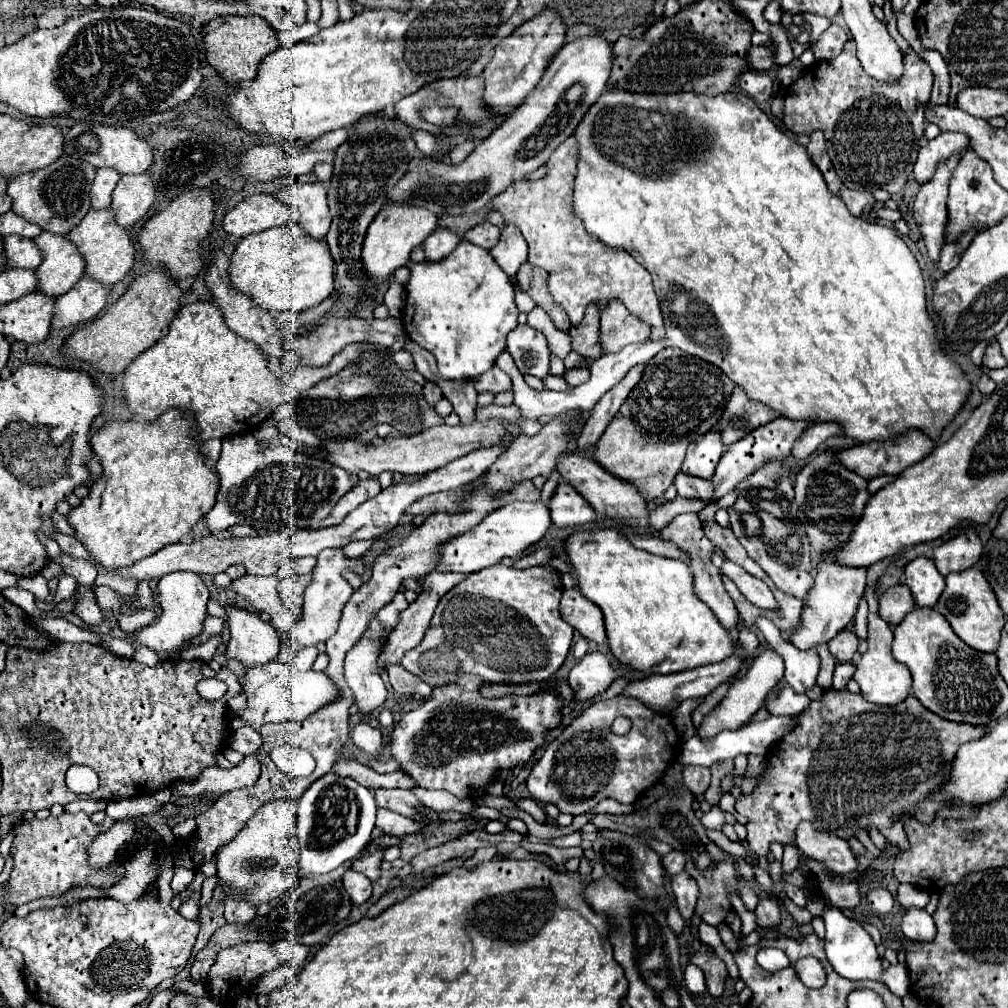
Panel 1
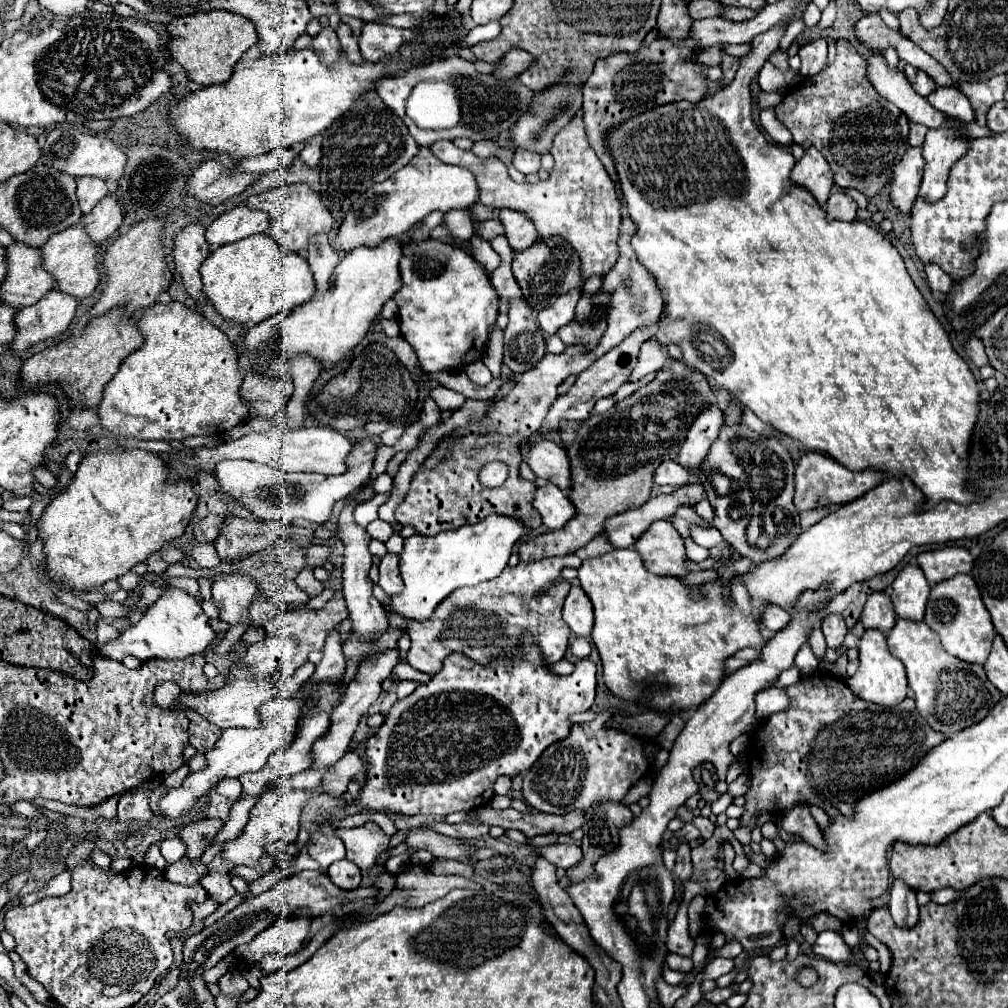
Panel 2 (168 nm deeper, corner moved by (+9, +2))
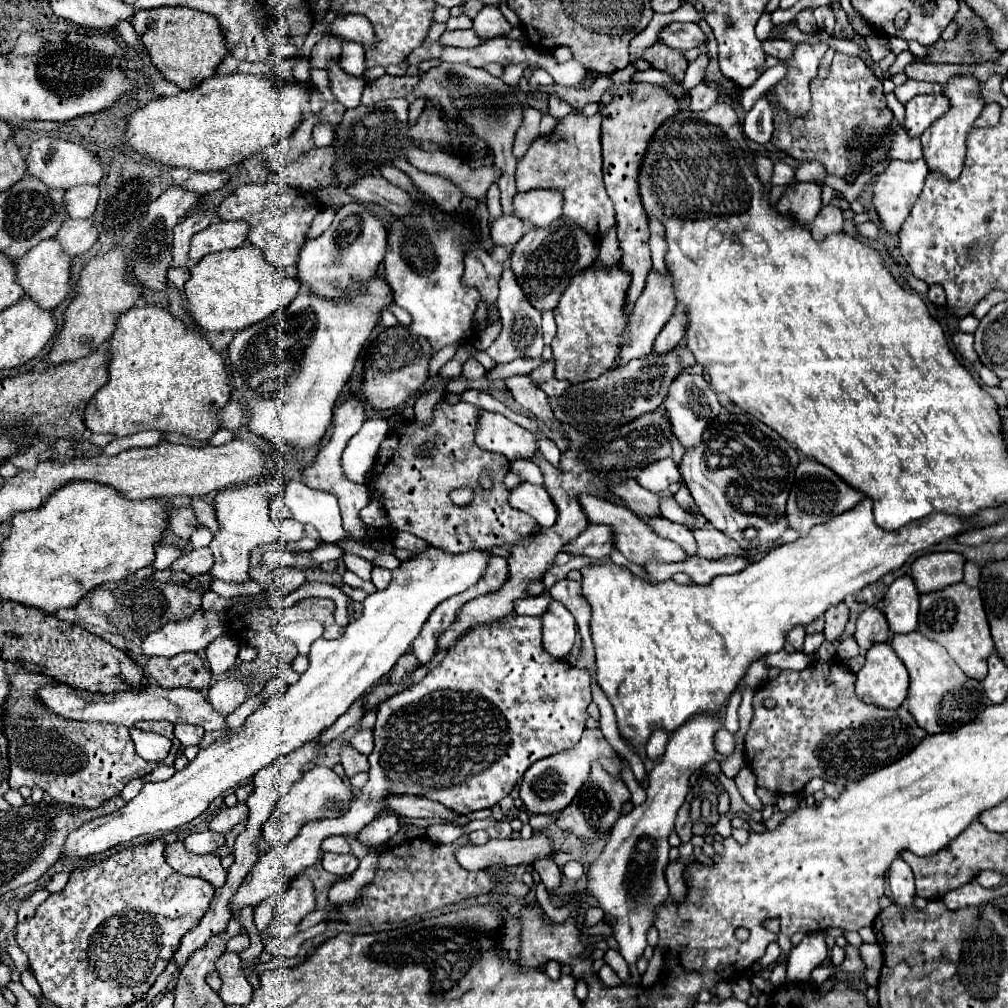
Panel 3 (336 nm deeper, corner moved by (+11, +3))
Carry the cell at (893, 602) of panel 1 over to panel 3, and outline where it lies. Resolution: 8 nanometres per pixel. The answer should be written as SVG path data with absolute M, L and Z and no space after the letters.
M868 607L866 611L862 611L862 613L858 615L854 639L858 641L858 645L860 645L862 651L866 651L872 643L888 641L890 635L892 635L892 633L890 633L890 629L888 629L886 617L884 617L884 613L882 613L878 607Z

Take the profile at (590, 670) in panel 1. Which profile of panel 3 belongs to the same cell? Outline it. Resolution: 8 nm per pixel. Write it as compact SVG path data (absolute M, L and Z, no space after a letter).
M512 613L512 615L508 615L508 617L504 619L504 625L482 625L482 627L474 627L464 639L460 639L460 641L448 651L448 655L444 657L444 661L442 661L440 665L436 665L436 667L432 667L432 669L428 671L428 675L426 675L418 685L414 685L412 689L406 689L406 691L402 691L402 693L396 693L396 695L388 697L386 701L382 701L382 703L378 705L378 711L376 711L378 719L376 719L376 725L374 725L374 751L368 755L368 761L370 761L370 771L368 771L368 773L370 773L370 779L368 779L368 783L360 789L360 793L354 795L354 799L350 801L348 811L342 813L340 817L334 817L334 819L316 819L316 821L310 821L310 823L306 823L306 825L300 829L300 833L298 833L290 843L286 843L286 845L282 845L282 847L280 847L280 845L278 845L278 847L270 847L266 853L260 853L256 865L250 869L250 873L248 873L246 879L244 879L244 883L240 885L240 889L236 891L236 895L232 897L230 909L236 911L236 909L240 909L240 907L244 907L244 905L256 907L260 901L268 899L270 895L274 895L274 897L282 895L282 893L288 889L288 885L290 885L298 875L304 873L304 869L308 869L308 867L312 867L312 865L316 863L316 859L318 859L318 855L320 855L320 845L322 845L322 841L324 841L326 837L330 837L330 835L344 835L344 837L356 835L364 825L372 823L372 821L378 819L384 811L388 811L386 799L388 799L390 795L416 795L416 797L432 799L432 801L438 801L438 803L446 805L448 809L452 809L452 811L456 811L456 813L460 813L460 815L468 815L468 813L472 813L472 811L492 807L494 803L498 803L500 799L504 799L506 795L510 795L512 787L514 787L516 783L522 781L524 771L526 771L532 763L536 763L538 759L544 759L544 757L548 757L548 755L554 755L556 751L570 749L572 745L578 743L578 739L580 739L580 735L582 735L582 731L584 731L584 723L586 723L586 719L588 719L586 707L588 707L590 703L592 703L592 693L590 693L590 671L588 671L588 669L572 667L572 665L568 665L566 661L556 659L556 657L552 657L550 653L546 653L546 649L544 649L544 645L542 645L542 633L540 633L540 619L538 619L538 617L516 617L516 615Z

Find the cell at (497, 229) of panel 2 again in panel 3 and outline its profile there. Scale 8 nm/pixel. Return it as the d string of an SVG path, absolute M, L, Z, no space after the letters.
M502 215L490 225L490 239L502 247L512 247L516 241L520 241L522 235L524 235L524 225L518 217L512 215Z

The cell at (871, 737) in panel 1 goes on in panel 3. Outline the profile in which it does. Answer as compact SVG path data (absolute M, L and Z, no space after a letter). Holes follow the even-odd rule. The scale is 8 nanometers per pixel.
M832 659L832 661L812 661L812 663L808 665L808 669L802 669L802 671L782 671L776 679L768 681L764 687L760 687L760 689L756 691L754 701L752 701L752 705L754 705L754 717L752 717L752 723L750 723L750 729L748 729L748 733L746 733L744 743L746 743L748 767L754 771L756 781L758 781L758 787L768 789L768 791L772 791L772 793L798 795L812 777L822 777L822 779L828 781L828 783L838 783L838 781L842 781L842 783L854 783L854 781L870 775L870 773L874 773L874 771L878 771L878 769L882 769L882 767L886 767L886 765L902 759L904 755L908 755L908 753L928 735L922 727L916 725L916 721L914 721L914 717L912 717L912 713L908 711L906 705L902 705L902 707L898 707L898 709L880 709L880 707L876 707L876 705L866 705L866 703L862 703L862 701L856 697L856 693L854 693L854 681L856 681L854 673L844 671L842 665L840 665L840 661L836 661L836 659ZM768 697L776 701L776 707L774 707L774 709L766 709L766 707L762 705L762 701L768 699Z

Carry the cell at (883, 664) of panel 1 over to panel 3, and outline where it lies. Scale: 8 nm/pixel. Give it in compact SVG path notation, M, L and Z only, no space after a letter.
M874 643L866 651L866 663L856 675L856 695L884 709L898 709L908 693L908 671L888 643Z

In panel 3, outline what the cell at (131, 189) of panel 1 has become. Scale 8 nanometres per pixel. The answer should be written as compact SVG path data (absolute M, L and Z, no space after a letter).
M66 219L56 239L68 255L82 255L96 243L98 229L92 219Z

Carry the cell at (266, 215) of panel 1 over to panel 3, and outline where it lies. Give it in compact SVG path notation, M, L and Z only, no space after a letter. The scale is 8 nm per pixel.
M218 221L192 237L190 259L200 261L208 253L236 249L246 243L250 225L246 221Z

